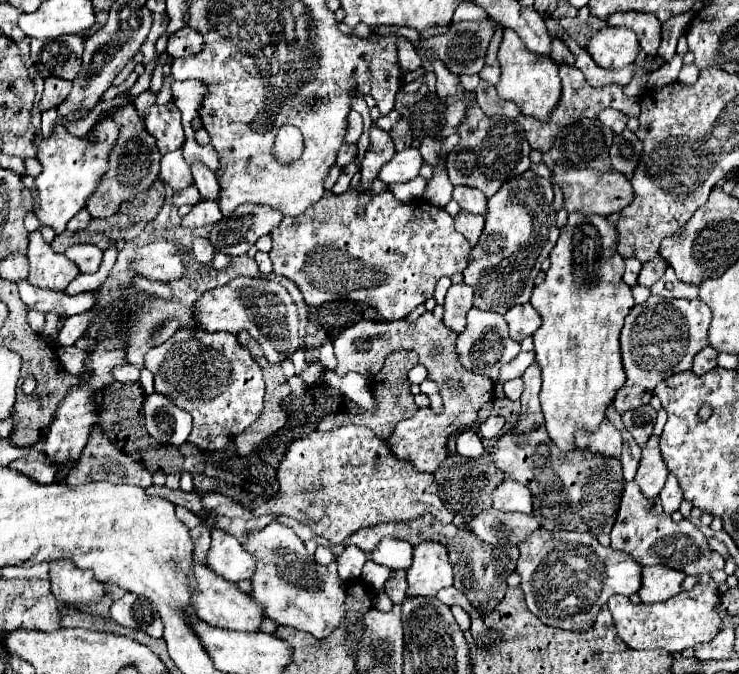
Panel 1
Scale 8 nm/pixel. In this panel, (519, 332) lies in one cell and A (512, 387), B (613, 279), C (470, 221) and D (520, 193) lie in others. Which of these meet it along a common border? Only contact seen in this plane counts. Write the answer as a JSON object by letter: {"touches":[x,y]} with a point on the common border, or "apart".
{"A":"apart","B":{"touches":[539,314]},"C":"apart","D":{"touches":[516,305]}}

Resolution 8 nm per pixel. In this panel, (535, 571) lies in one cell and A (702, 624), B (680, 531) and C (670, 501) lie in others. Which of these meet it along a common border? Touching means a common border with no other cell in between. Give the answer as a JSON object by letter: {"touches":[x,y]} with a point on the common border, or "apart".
{"A":{"touches":[616,593]},"B":{"touches":[627,553]},"C":"apart"}

